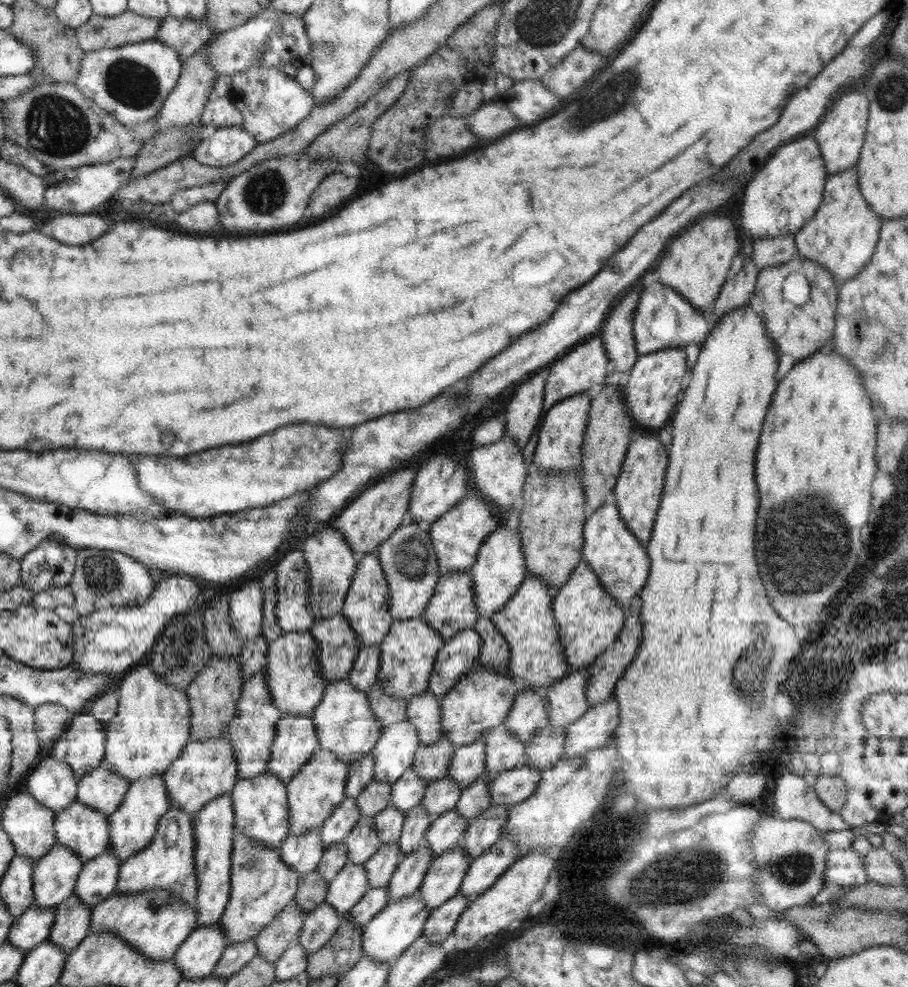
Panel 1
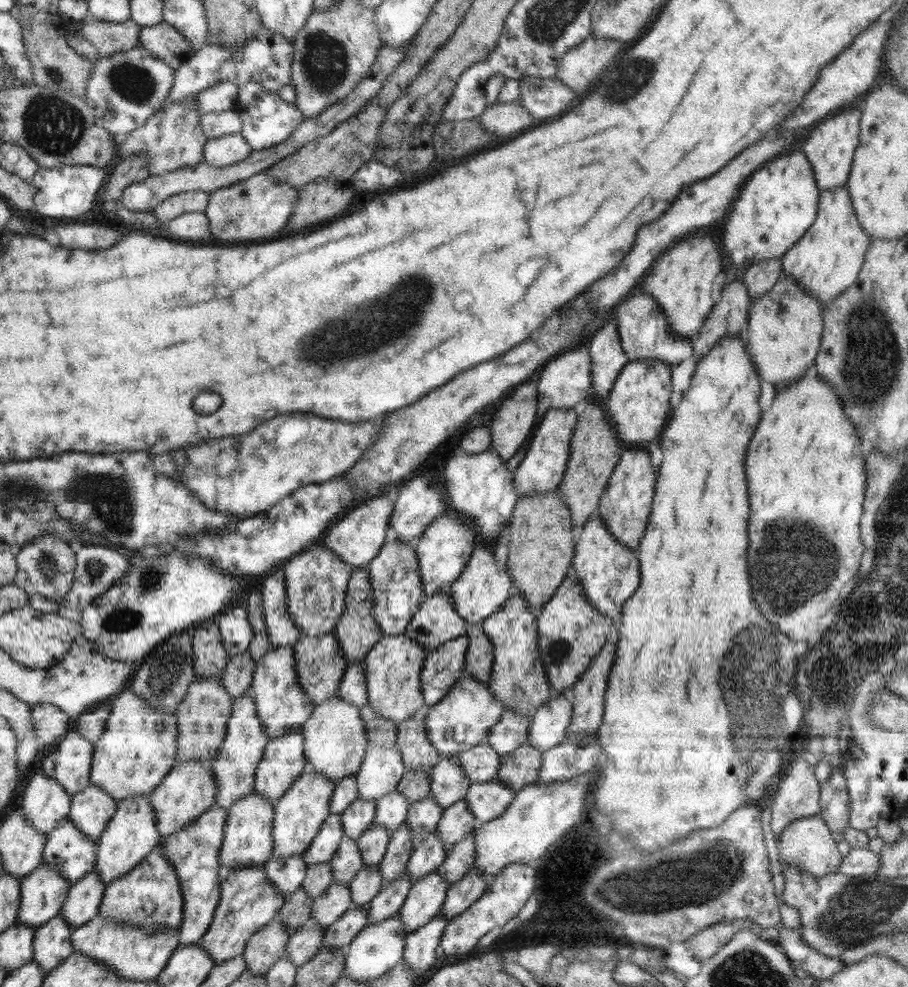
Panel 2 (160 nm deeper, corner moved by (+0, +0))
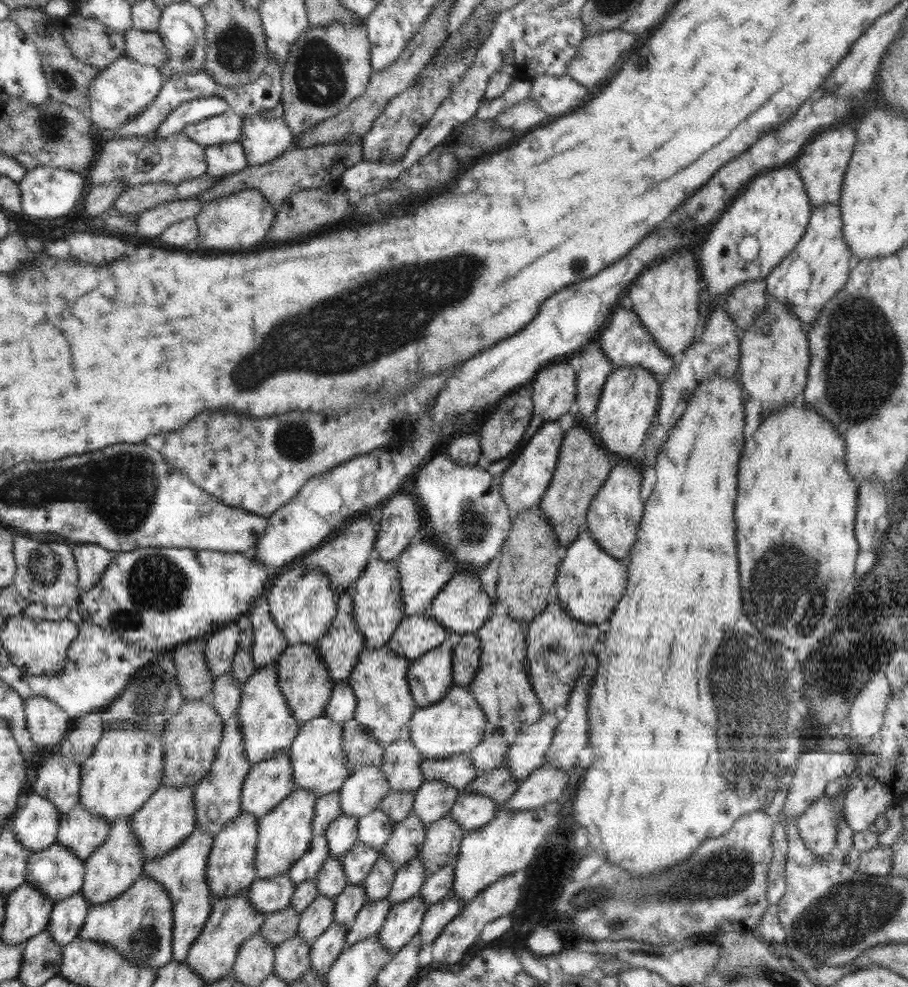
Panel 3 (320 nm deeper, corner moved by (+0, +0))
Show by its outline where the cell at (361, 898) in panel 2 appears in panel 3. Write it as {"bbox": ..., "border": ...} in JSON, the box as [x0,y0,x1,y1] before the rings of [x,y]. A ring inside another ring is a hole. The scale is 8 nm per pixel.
{"bbox":[334,884,368,926],"border":[[[347,884],[334,901],[334,923],[350,926],[368,898],[363,884]]]}

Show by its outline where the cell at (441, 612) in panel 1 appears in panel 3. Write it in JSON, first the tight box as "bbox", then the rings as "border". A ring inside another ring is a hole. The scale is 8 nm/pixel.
{"bbox":[386,613,451,662],"border":[[[427,613],[416,614],[402,619],[386,646],[411,662],[441,646],[451,636],[445,626],[430,618]]]}

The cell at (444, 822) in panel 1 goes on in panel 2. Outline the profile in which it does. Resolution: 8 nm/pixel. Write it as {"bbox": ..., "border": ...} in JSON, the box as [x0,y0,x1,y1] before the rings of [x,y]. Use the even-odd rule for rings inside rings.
{"bbox":[405,831,448,883],"border":[[[437,831],[433,832],[420,844],[414,846],[405,868],[405,874],[415,883],[437,870],[443,864],[448,852],[445,844],[437,837]]]}

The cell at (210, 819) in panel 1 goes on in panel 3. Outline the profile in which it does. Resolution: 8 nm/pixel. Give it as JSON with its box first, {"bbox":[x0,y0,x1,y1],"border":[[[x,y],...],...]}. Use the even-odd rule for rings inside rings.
{"bbox":[143,830,214,962],"border":[[[195,830],[176,848],[160,858],[147,860],[143,872],[157,880],[170,895],[174,915],[172,960],[182,962],[188,956],[194,939],[202,932],[212,910],[211,890],[206,880],[206,865],[211,853],[214,834]]]}

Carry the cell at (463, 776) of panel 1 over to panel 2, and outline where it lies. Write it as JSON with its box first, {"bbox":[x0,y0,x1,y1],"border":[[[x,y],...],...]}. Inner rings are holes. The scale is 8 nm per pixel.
{"bbox":[429,754,472,809],"border":[[[441,754],[432,770],[429,794],[441,808],[446,809],[465,798],[472,781],[464,775],[464,770],[457,763],[457,755]]]}

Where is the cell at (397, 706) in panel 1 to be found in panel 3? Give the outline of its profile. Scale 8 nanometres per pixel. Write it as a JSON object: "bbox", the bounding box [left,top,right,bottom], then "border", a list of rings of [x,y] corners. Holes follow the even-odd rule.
{"bbox":[342,720,386,773],"border":[[[348,720],[342,723],[342,728],[342,744],[351,773],[357,766],[379,766],[384,762],[386,746],[382,746],[358,721]]]}

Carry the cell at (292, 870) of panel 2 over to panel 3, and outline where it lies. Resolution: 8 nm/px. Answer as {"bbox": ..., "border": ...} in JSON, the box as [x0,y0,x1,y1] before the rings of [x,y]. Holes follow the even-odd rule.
{"bbox":[246,873,295,913],"border":[[[284,873],[274,878],[256,878],[246,891],[256,910],[273,913],[289,906],[295,888],[291,876]]]}

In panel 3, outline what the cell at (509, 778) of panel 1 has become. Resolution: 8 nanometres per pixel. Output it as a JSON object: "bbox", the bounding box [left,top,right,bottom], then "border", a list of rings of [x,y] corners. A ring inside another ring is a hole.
{"bbox":[448,792,497,833],"border":[[[461,792],[448,815],[467,833],[488,824],[494,818],[497,806],[497,802],[483,794]]]}

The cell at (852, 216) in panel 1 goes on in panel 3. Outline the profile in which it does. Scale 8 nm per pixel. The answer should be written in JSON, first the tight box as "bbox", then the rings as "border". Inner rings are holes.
{"bbox":[765,205,852,329],"border":[[[822,205],[812,208],[806,232],[800,242],[775,266],[765,278],[766,295],[780,301],[792,311],[806,329],[824,306],[847,284],[852,264],[852,251],[842,233],[841,210],[839,205]]]}

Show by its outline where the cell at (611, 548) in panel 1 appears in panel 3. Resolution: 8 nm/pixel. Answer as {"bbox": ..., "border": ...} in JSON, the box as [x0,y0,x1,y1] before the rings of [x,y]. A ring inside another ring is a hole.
{"bbox":[553,530,627,634],"border":[[[585,530],[564,549],[563,562],[559,564],[553,595],[572,618],[597,626],[604,634],[610,626],[609,618],[627,585],[627,566],[610,556]]]}

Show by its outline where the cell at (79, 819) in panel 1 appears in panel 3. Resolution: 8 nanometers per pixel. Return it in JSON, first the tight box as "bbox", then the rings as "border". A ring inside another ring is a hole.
{"bbox":[26,842,85,903],"border":[[[55,842],[28,857],[26,878],[55,903],[81,892],[85,861]]]}

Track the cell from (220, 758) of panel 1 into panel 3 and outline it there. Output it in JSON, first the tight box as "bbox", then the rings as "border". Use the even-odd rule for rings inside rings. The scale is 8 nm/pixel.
{"bbox":[131,785,196,860],"border":[[[161,785],[154,794],[131,816],[131,829],[141,844],[145,860],[160,858],[195,831],[196,811],[190,785],[168,787]]]}

